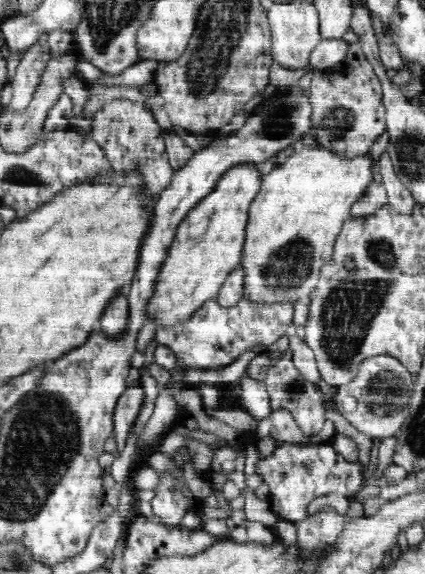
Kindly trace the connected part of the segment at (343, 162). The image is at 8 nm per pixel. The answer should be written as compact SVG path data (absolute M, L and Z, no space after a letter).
M302 144L284 163L264 175L262 189L250 208L246 250L241 263L248 272L246 298L254 302L307 300L316 287L321 268L331 262L333 248L344 222L353 218L352 206L374 183L378 159L379 156L371 151L354 157L342 157L320 144L316 147Z

